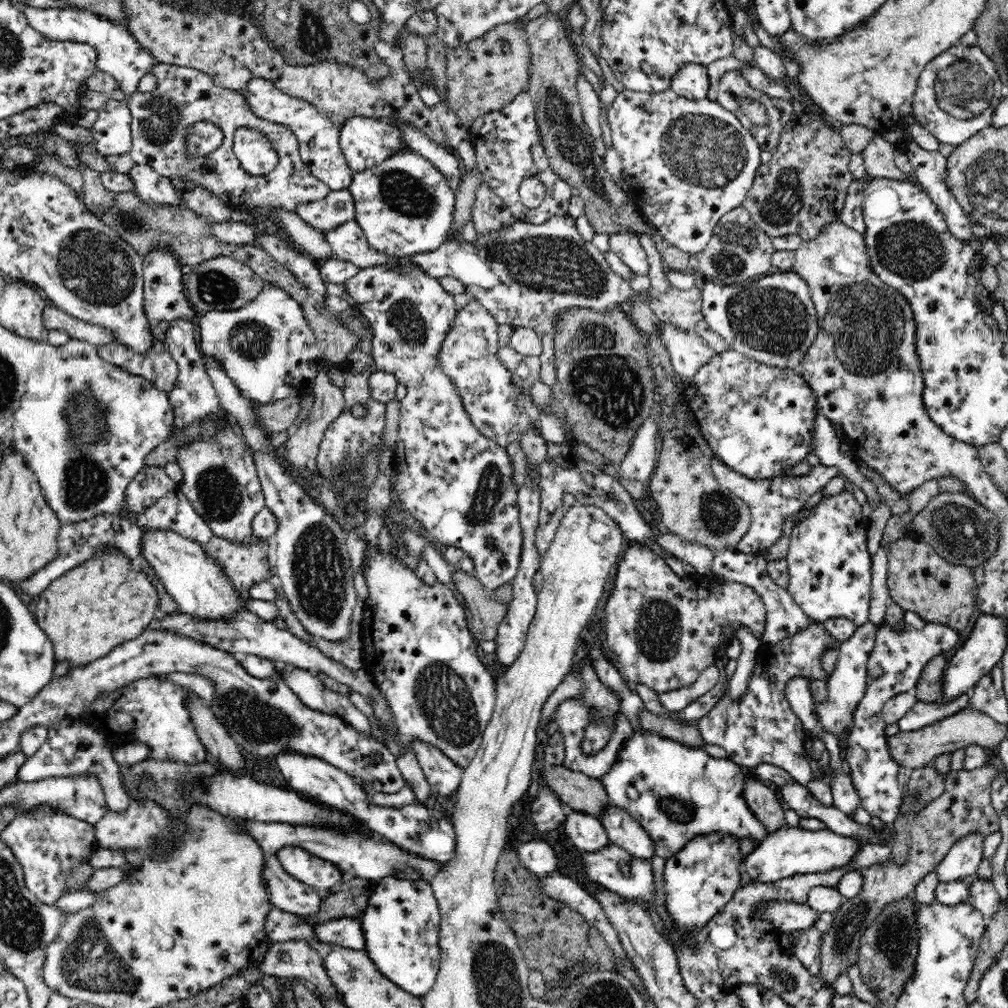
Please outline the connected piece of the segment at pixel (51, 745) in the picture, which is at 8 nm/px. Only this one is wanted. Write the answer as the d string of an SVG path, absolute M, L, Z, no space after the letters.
M75 718L62 719L47 729L47 739L34 756L30 756L20 766L17 780L20 782L34 782L42 779L58 778L72 775L94 774L100 783L106 796L106 808L112 812L126 812L131 797L121 786L122 778L120 765L112 756L111 743L100 734L92 725Z

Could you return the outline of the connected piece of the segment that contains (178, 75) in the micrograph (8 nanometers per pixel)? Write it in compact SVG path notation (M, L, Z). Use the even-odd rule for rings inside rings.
M158 63L152 67L152 75L156 77L158 86L152 92L136 92L126 98L127 105L131 110L131 146L126 152L124 160L137 165L147 165L154 169L160 176L166 178L179 178L185 182L193 182L200 188L205 188L211 192L216 198L220 198L231 210L238 209L268 209L273 212L276 208L281 210L296 210L298 204L310 202L311 200L322 200L326 198L331 191L330 187L316 178L303 163L301 159L300 146L297 136L283 124L273 122L260 122L260 117L252 118L252 114L248 114L248 110L244 110L244 102L240 102L240 92L234 90L221 89L214 85L213 79L208 77L201 70L193 69L185 66L169 65ZM207 120L215 124L223 132L223 143L214 152L199 157L186 157L186 145L184 138L188 136L188 132L192 130L192 126L196 122ZM240 128L248 128L257 130L261 136L268 137L268 142L272 145L273 152L277 153L277 164L272 172L264 175L248 174L239 163L239 159L234 153L234 138L237 130Z

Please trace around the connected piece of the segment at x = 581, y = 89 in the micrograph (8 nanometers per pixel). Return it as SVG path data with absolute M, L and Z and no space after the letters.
M582 73L578 76L576 85L584 122L587 123L588 130L591 131L591 135L596 140L596 154L604 157L604 154L606 154L606 146L601 143L600 99L594 91L592 84L586 80Z

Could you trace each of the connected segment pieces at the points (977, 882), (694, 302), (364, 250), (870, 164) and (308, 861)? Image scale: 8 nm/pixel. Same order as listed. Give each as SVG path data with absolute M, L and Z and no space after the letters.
M976 876L968 881L970 898L968 898L967 902L987 920L990 920L992 916L997 914L1002 902L992 879Z
M695 286L689 290L672 287L649 303L659 323L673 324L683 332L694 331L696 324L703 319L702 290Z
M350 220L330 232L322 232L322 235L330 243L336 258L351 262L362 270L377 263L393 265L401 260L401 258L390 257L386 253L369 248L368 239L356 220Z
M882 132L874 135L874 138L866 145L861 152L864 157L864 166L868 174L868 179L884 177L890 179L908 179L913 178L902 172L896 165L894 154L896 148L892 143L882 137Z
M285 846L277 850L276 855L290 876L325 895L342 886L347 878L335 863L320 859L303 847Z

